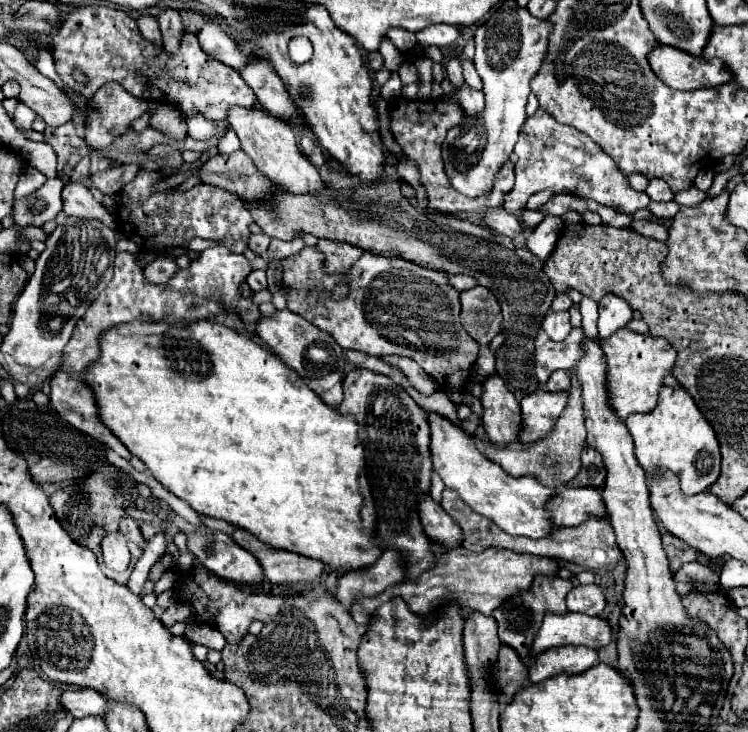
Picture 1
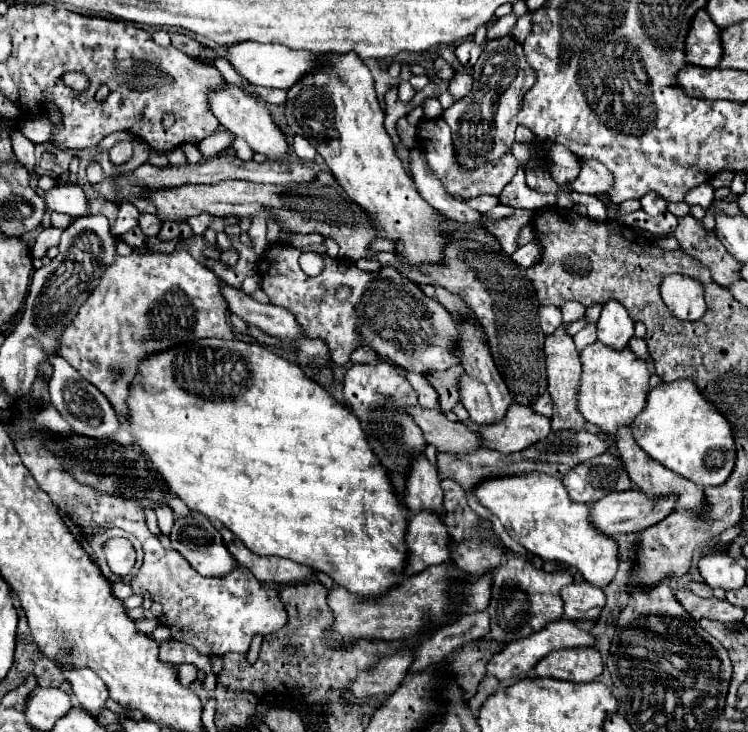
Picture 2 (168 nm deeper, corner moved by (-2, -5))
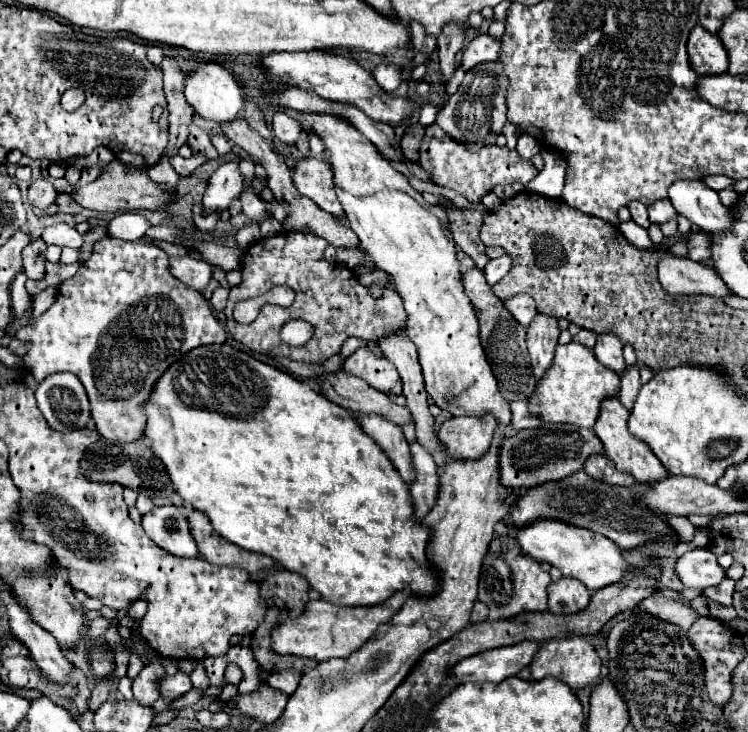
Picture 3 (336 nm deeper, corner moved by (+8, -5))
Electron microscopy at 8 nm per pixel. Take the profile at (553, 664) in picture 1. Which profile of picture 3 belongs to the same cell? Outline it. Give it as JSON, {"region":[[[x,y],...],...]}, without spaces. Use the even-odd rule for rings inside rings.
{"region":[[[572,637],[572,639],[550,639],[544,643],[544,647],[536,653],[534,661],[530,663],[530,671],[532,671],[532,679],[544,679],[544,677],[556,677],[560,681],[564,681],[566,685],[570,685],[574,691],[586,685],[596,683],[598,675],[600,675],[600,667],[602,661],[598,657],[598,653],[594,651],[594,647],[580,639],[580,637]]]}

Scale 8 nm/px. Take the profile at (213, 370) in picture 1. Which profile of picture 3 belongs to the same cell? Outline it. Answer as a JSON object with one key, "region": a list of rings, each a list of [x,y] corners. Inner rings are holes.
{"region":[[[228,343],[224,345],[202,345],[182,355],[176,363],[172,363],[162,377],[154,383],[148,403],[142,407],[148,415],[148,423],[144,427],[144,437],[150,443],[152,453],[164,463],[164,469],[174,485],[174,491],[182,497],[184,503],[190,503],[194,509],[202,511],[210,517],[210,523],[218,535],[228,539],[230,543],[272,557],[276,563],[304,575],[312,589],[320,591],[324,599],[338,605],[358,607],[358,605],[378,605],[386,601],[396,591],[410,589],[412,595],[430,595],[436,591],[436,573],[430,571],[426,559],[426,543],[430,539],[428,529],[420,521],[412,519],[412,497],[406,483],[402,483],[398,471],[392,467],[390,459],[380,451],[380,447],[362,431],[360,423],[340,405],[328,401],[324,395],[316,393],[310,385],[294,379],[290,373],[284,373],[276,367],[270,367],[242,351],[236,351]]]}

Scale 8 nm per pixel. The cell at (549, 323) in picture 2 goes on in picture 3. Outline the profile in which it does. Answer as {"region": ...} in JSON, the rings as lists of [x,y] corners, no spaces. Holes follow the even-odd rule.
{"region":[[[516,295],[516,297],[508,299],[508,301],[504,301],[504,305],[508,305],[508,311],[524,327],[528,327],[532,323],[532,319],[538,315],[536,303],[534,303],[534,299],[530,295]]]}

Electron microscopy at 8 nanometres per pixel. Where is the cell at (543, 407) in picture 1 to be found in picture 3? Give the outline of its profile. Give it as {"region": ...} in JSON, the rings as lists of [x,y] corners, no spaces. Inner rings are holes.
{"region":[[[494,415],[452,417],[440,425],[438,437],[446,445],[450,457],[480,459],[490,451],[496,427],[498,421]]]}

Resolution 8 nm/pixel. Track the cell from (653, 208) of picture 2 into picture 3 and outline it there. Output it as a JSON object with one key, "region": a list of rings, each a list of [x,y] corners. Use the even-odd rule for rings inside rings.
{"region":[[[632,201],[628,205],[630,213],[632,213],[632,221],[636,221],[638,225],[642,225],[644,229],[650,227],[650,221],[648,221],[648,211],[646,211],[646,205],[644,203],[638,203],[638,201]]]}

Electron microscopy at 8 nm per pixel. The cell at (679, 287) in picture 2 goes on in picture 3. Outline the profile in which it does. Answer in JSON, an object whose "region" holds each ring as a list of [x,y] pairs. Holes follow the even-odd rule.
{"region":[[[666,253],[660,261],[660,285],[664,293],[672,299],[692,297],[692,295],[710,295],[710,297],[732,297],[732,291],[714,271],[714,267],[690,261],[686,257],[674,257]]]}

